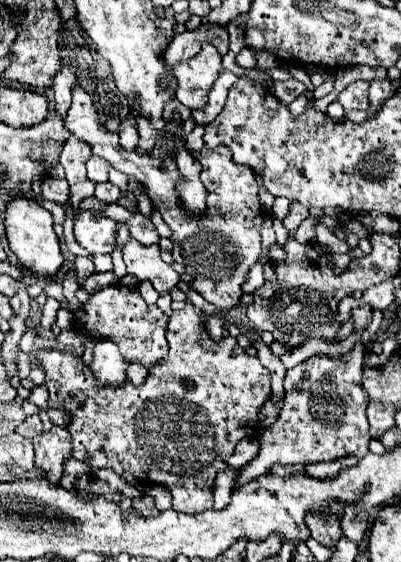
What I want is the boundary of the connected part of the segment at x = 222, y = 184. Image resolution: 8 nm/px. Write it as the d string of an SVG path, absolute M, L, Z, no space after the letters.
M76 85L72 91L72 105L64 119L64 127L74 137L86 141L92 147L94 155L104 157L114 169L126 173L128 177L136 177L142 185L146 185L154 207L162 213L164 221L174 231L174 261L184 265L186 273L196 277L190 287L202 293L204 299L208 299L222 311L234 307L242 295L242 283L246 281L250 267L258 261L262 251L260 225L264 221L264 209L258 201L258 185L252 169L234 163L226 145L220 145L216 149L204 147L200 151L192 151L192 155L202 163L200 181L208 189L208 209L202 215L188 217L178 207L180 203L174 191L178 173L174 161L160 161L148 155L138 155L134 151L124 151L118 143L118 133L112 133L100 125L96 109L92 105L92 97L80 85Z

